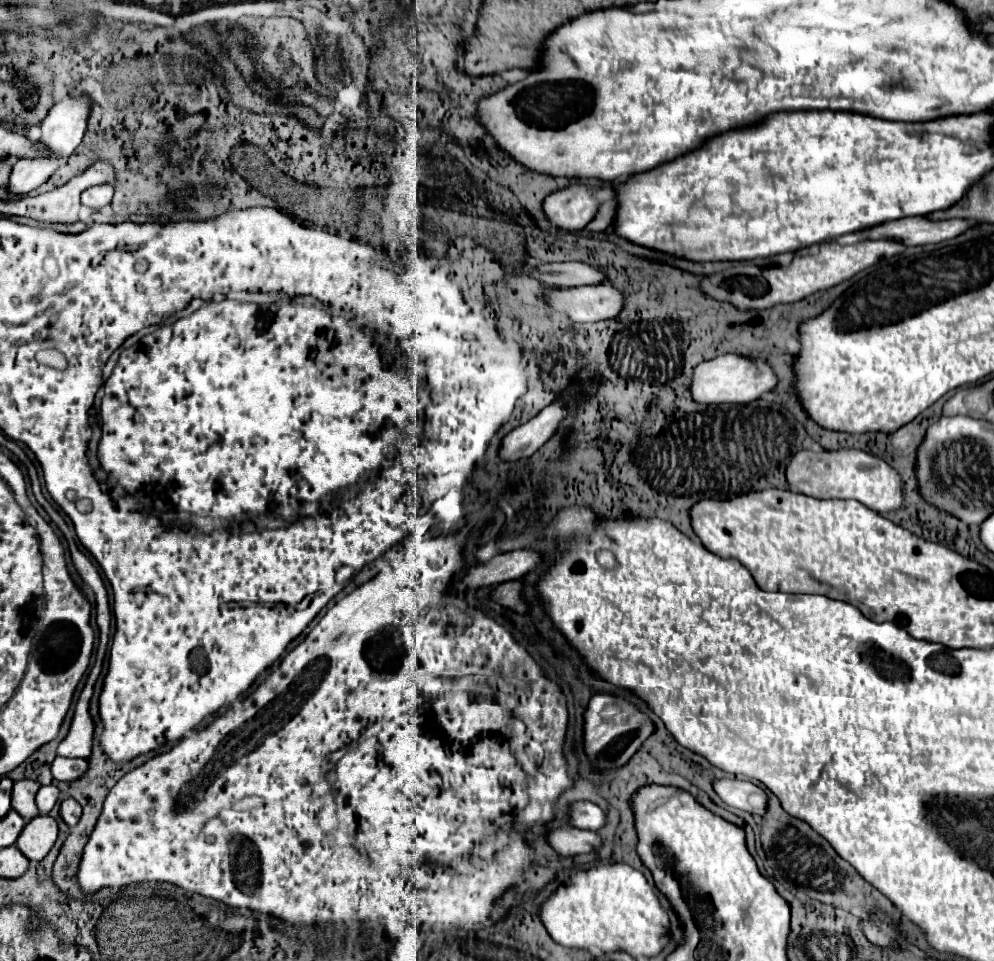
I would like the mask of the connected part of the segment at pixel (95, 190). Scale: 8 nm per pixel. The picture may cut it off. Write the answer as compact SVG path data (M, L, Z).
M98 184L82 192L82 204L92 210L100 210L106 204L110 204L112 196L114 196L114 188L110 184Z

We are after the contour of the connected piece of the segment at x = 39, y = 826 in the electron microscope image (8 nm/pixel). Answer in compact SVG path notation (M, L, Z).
M36 816L24 826L22 834L16 840L16 846L28 860L38 862L48 854L48 850L56 842L56 836L58 836L56 820L50 816Z

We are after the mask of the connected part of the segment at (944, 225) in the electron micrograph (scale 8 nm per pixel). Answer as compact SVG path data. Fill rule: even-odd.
M912 216L904 220L892 220L888 224L878 224L876 228L866 230L868 238L886 238L900 240L904 246L920 246L920 244L936 244L944 240L952 240L974 224L970 220L930 220L924 216Z

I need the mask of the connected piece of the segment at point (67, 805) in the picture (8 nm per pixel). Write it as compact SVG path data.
M66 798L60 804L60 816L62 816L62 820L68 826L74 826L80 820L80 816L82 816L82 808L80 808L80 804L74 798Z

